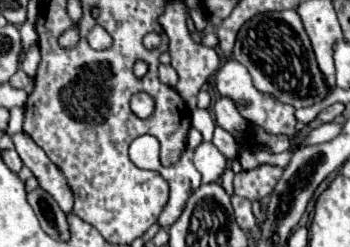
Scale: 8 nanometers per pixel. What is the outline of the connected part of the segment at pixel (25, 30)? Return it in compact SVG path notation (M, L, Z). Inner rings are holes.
M24 22L24 24L20 26L20 34L22 34L22 52L20 52L20 62L22 62L24 56L26 56L26 52L28 52L28 48L38 40L38 34L36 34L36 28L34 28L32 22Z

